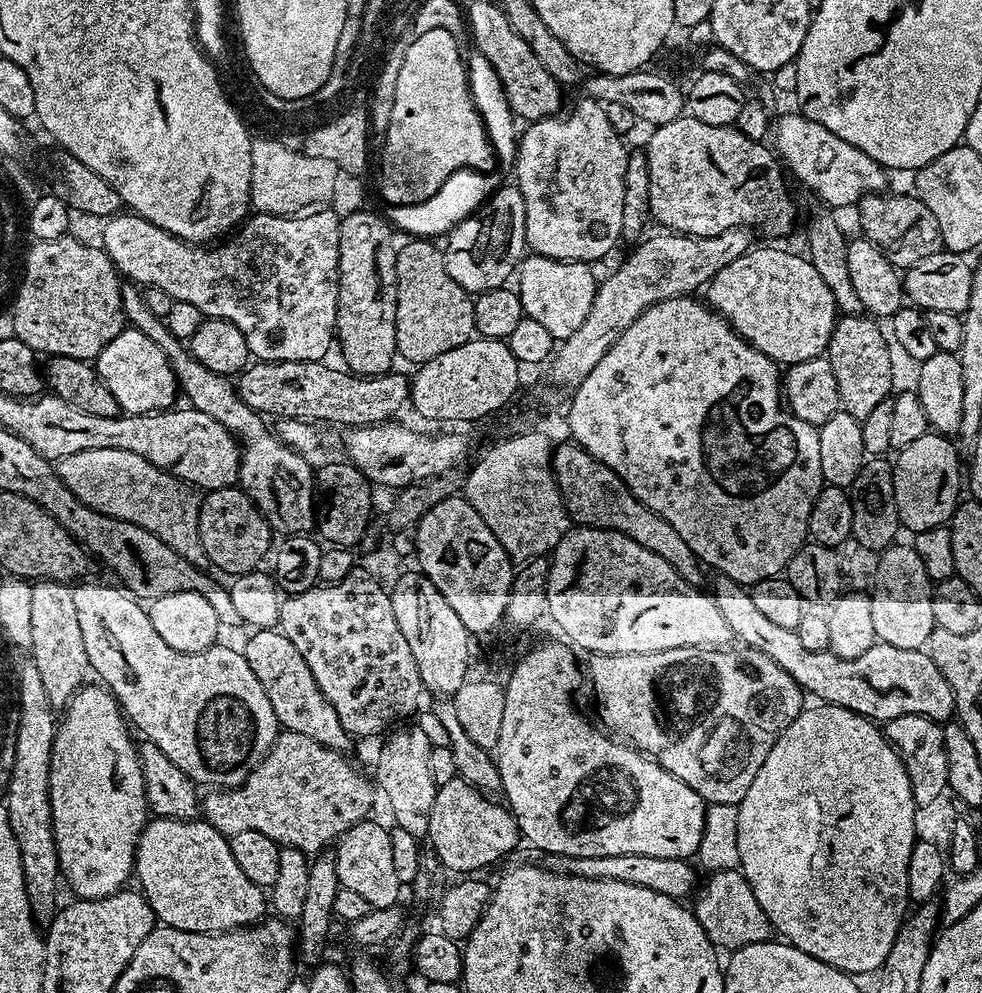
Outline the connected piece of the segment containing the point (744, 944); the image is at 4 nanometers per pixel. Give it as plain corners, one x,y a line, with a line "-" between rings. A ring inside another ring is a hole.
713,872
707,878
709,880
705,884
703,881
695,893
694,911
696,921
702,930
706,930
706,938
710,938
717,950
724,951
725,948
725,953
731,954
739,948
749,948
773,939
774,929
770,918
766,918
762,906
758,906
758,898
754,898
754,890
750,890
750,882
746,882
743,872

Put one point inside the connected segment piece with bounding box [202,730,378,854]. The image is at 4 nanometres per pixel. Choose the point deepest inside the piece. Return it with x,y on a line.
303,795

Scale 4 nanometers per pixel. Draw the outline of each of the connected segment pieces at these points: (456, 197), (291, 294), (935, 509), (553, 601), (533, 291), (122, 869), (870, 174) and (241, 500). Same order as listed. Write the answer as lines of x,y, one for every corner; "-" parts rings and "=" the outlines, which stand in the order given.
460,169
443,183
436,194
423,200
422,203
401,204
389,207
387,209
389,212
386,212
387,219
395,229
410,232
408,234
416,238
436,238
438,234
441,234
441,236
445,235
460,224
461,221
473,215
487,201
489,196
501,187
502,180
499,177
501,178
501,175
496,172
482,173
475,172
472,169
=
121,210
107,217
102,247
110,262
131,283
144,288
166,290
178,302
190,302
206,318
229,320
242,330
249,353
257,361
323,361
328,347
333,347
336,332
338,298
338,238
341,217
332,212
312,210
307,214
275,216
269,212
249,215
223,242
215,246
188,244
154,226
131,210
=
930,430
922,438
910,442
910,446
895,453
896,460
892,464
894,498
900,523
907,531
909,528
909,533
947,525
956,511
961,499
962,472
960,476
960,460
956,457
955,446
948,440
951,439
947,435
=
573,527
558,542
558,546
550,553
550,566
548,578
548,610
547,615
552,616
556,628
561,632
563,639
569,645
575,646
581,653
595,654
597,656
617,656
618,654
646,654
658,650
674,650
675,648
724,648
733,643
734,637
730,626
726,624
722,613
715,604
713,597
707,591
699,592
696,586
689,586
681,576
676,573
674,566
666,562
666,558
658,558
654,550
646,550
646,546
638,546
634,538
626,538
621,532
612,532
609,528
=
535,254
525,255
521,260
518,291
524,314
534,318
534,322
541,324
545,330
550,330
553,341
570,338
570,334
586,322
586,314
590,314
590,306
594,306
594,294
598,287
598,276
591,270
587,263
555,260
=
92,683
76,691
63,709
50,758
50,806
58,862
66,884
82,900
97,900
114,894
127,885
124,883
128,879
133,879
136,844
150,819
144,771
137,741
132,741
129,721
120,711
115,696
99,683
=
800,112
784,115
776,124
774,124
774,150
787,168
810,190
820,202
834,210
844,208
846,206
857,205
864,195
872,192
881,192
887,189
886,184
889,176
887,171
880,167
880,164
874,162
868,154
864,154
862,150
858,150
856,146
851,146
850,142
845,142
838,135
831,133
822,126
821,123
814,122
813,119
804,117
=
239,487
223,488
209,492
205,500
198,504
196,512
196,532
200,535
200,545
209,565
221,568
228,578
235,578
244,572
261,567
260,559
273,547
274,529
250,497

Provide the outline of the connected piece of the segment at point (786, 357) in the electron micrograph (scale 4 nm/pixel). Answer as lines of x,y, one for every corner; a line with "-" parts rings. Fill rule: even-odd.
768,246
753,247
741,258
736,258
730,265
724,266
706,286
706,292
716,295
714,302
712,301
715,311
723,316
748,344
754,345
760,353
771,356
781,365
791,366
827,353
828,343
838,319
838,309
834,294
807,255
795,256
792,252
783,252
780,248
-
772,320
781,320
780,332
784,335
784,340
778,341
773,348

